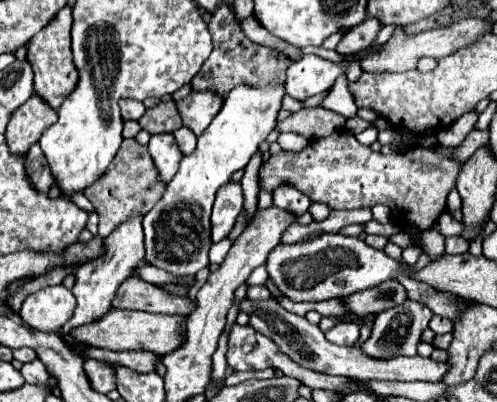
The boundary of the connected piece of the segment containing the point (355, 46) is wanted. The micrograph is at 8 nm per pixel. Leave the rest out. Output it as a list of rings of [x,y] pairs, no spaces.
[[[368,17],[364,23],[356,25],[354,29],[350,29],[342,41],[338,43],[336,51],[340,55],[352,55],[352,53],[360,53],[360,51],[366,51],[372,47],[378,31],[382,29],[382,23],[374,17]]]

